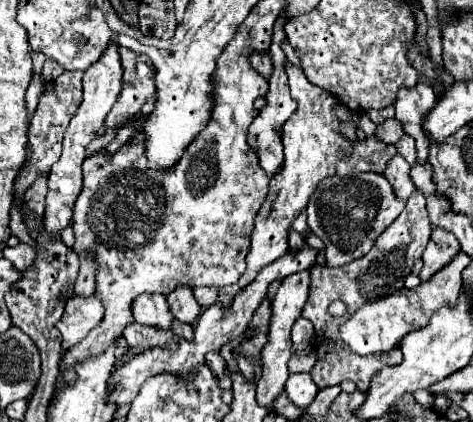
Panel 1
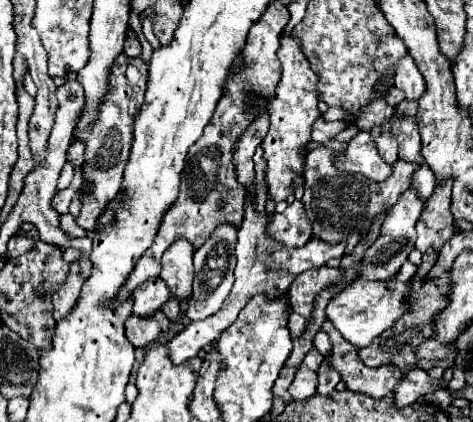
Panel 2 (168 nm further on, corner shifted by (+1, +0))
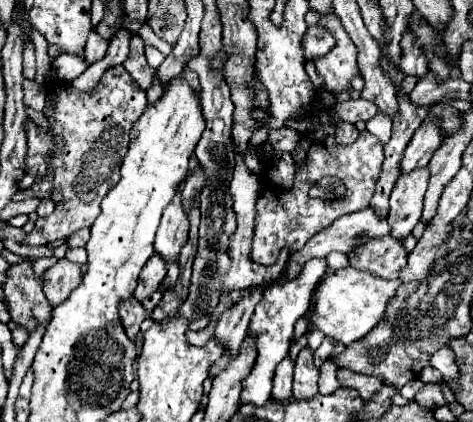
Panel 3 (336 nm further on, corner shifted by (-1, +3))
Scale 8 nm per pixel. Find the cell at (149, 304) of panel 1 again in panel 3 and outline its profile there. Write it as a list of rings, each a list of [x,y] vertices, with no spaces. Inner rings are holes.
[[[152,254],[150,260],[144,264],[144,268],[140,272],[134,298],[136,300],[148,298],[160,286],[164,276],[166,276],[166,262],[160,258],[160,254]]]

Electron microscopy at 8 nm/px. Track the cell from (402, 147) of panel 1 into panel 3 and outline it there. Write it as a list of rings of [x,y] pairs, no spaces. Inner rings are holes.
[[[364,98],[360,100],[344,100],[344,102],[338,102],[334,106],[334,112],[338,114],[338,118],[342,122],[350,122],[350,124],[356,124],[358,120],[370,120],[376,116],[376,106],[372,102],[366,102]]]

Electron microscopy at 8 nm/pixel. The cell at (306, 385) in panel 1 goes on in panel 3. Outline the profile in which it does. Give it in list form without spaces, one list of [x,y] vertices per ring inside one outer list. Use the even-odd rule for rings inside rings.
[[[306,346],[300,350],[296,364],[294,364],[294,382],[292,382],[292,394],[296,400],[312,398],[318,392],[318,368],[312,360],[312,350]]]

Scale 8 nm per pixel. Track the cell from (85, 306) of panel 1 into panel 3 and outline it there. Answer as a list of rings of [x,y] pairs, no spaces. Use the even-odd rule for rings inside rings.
[[[62,258],[44,272],[44,294],[52,306],[58,306],[80,284],[80,266]]]

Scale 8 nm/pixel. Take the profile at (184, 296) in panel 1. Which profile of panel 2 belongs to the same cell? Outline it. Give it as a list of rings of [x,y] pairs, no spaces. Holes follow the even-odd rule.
[[[178,239],[172,243],[162,255],[162,273],[160,277],[166,281],[170,295],[180,303],[186,303],[192,289],[194,263],[192,263],[194,247],[186,239]]]

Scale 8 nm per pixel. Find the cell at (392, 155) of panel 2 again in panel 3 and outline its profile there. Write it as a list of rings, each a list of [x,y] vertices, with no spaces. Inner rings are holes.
[[[376,114],[372,120],[366,122],[366,130],[372,132],[376,138],[380,138],[384,144],[390,140],[392,136],[392,120],[388,118],[388,114]]]

